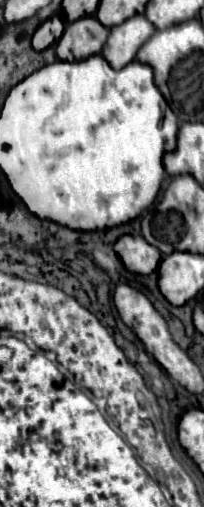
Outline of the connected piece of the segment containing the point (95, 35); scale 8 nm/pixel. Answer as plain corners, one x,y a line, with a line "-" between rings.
84,16
66,26
64,36
56,44
56,56
64,62
80,62
102,50
108,38
104,28
94,16

